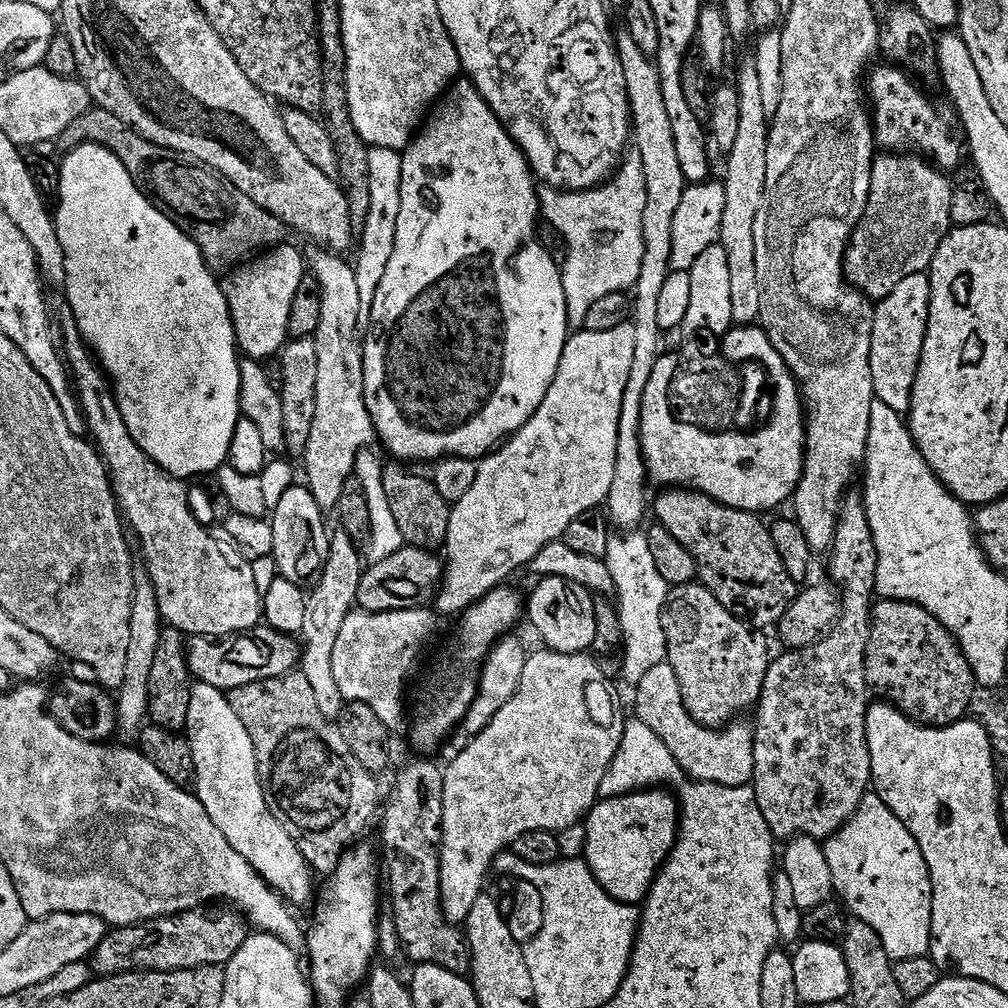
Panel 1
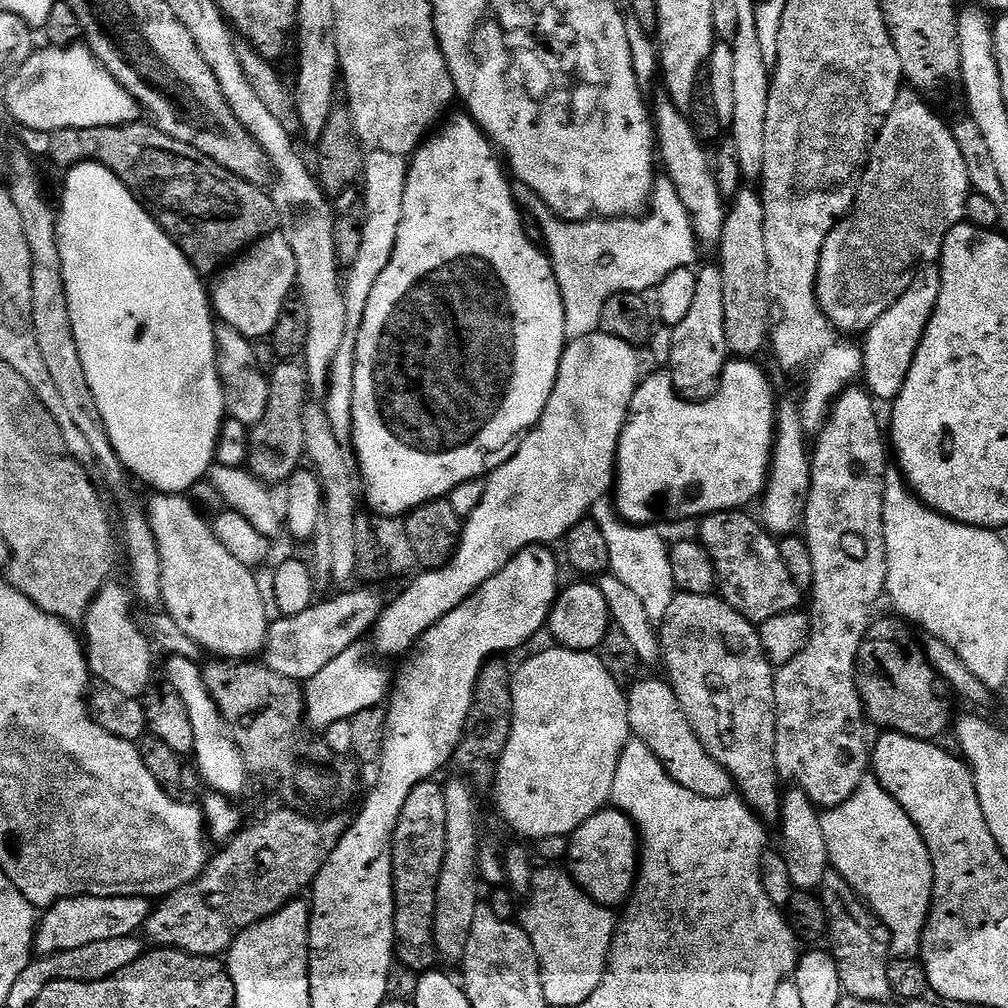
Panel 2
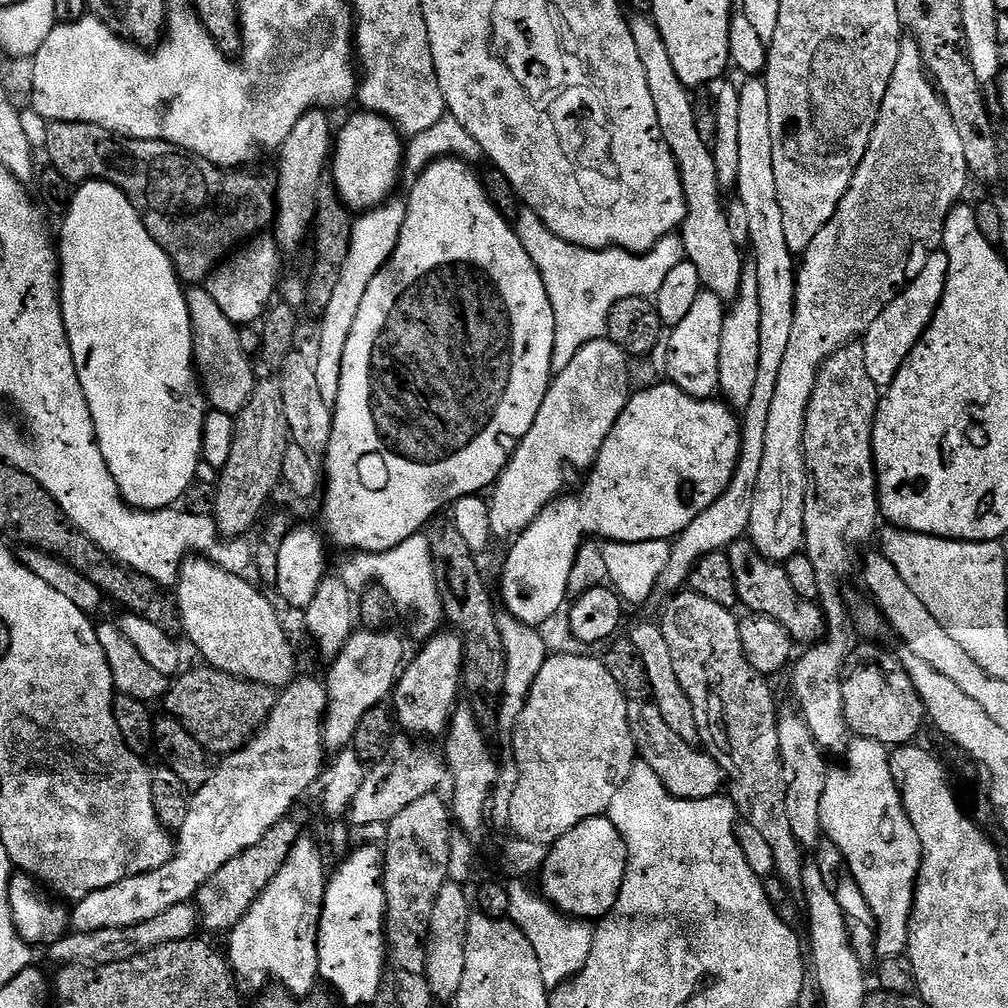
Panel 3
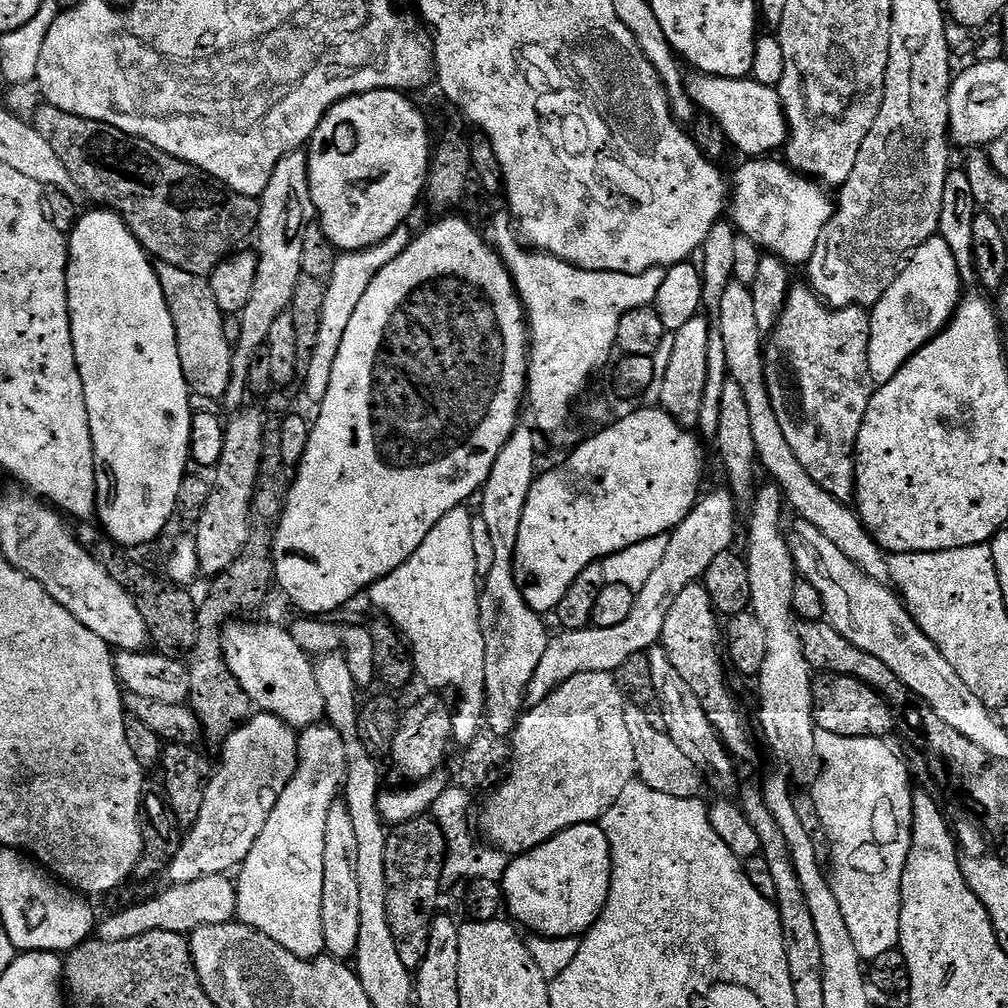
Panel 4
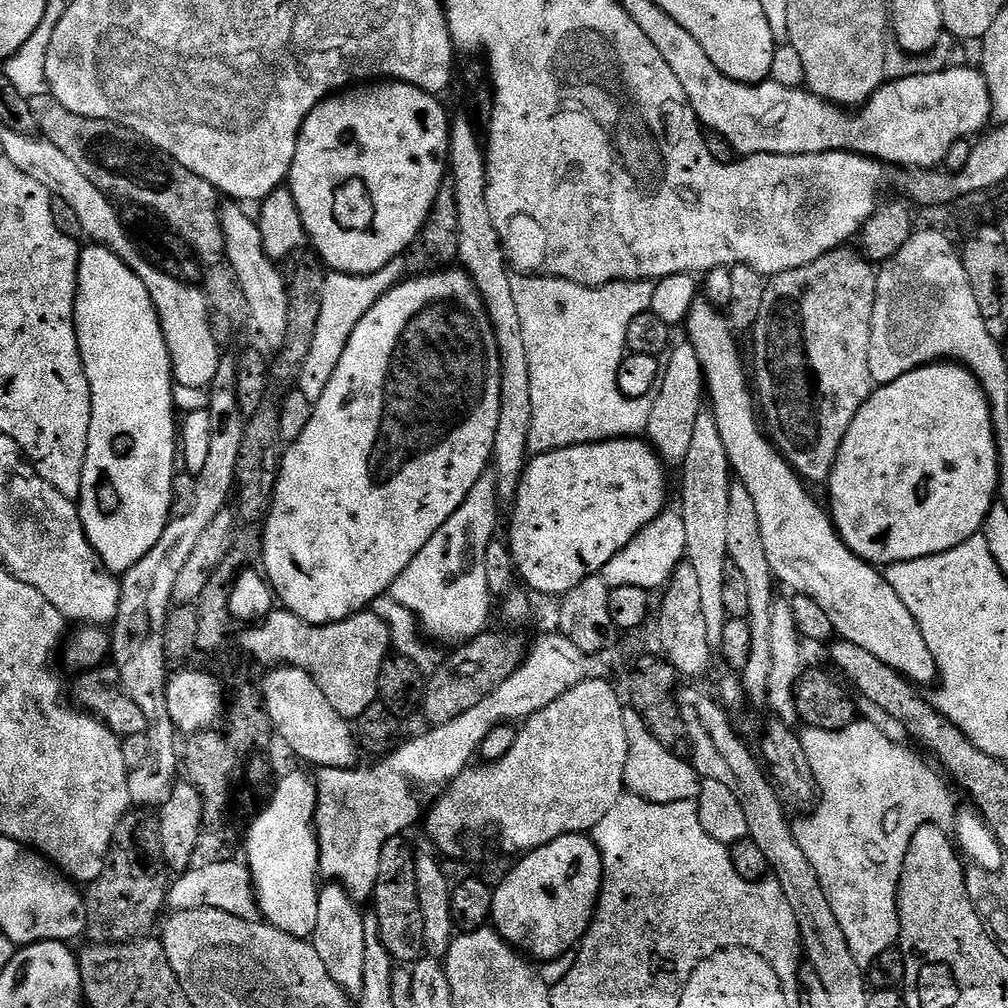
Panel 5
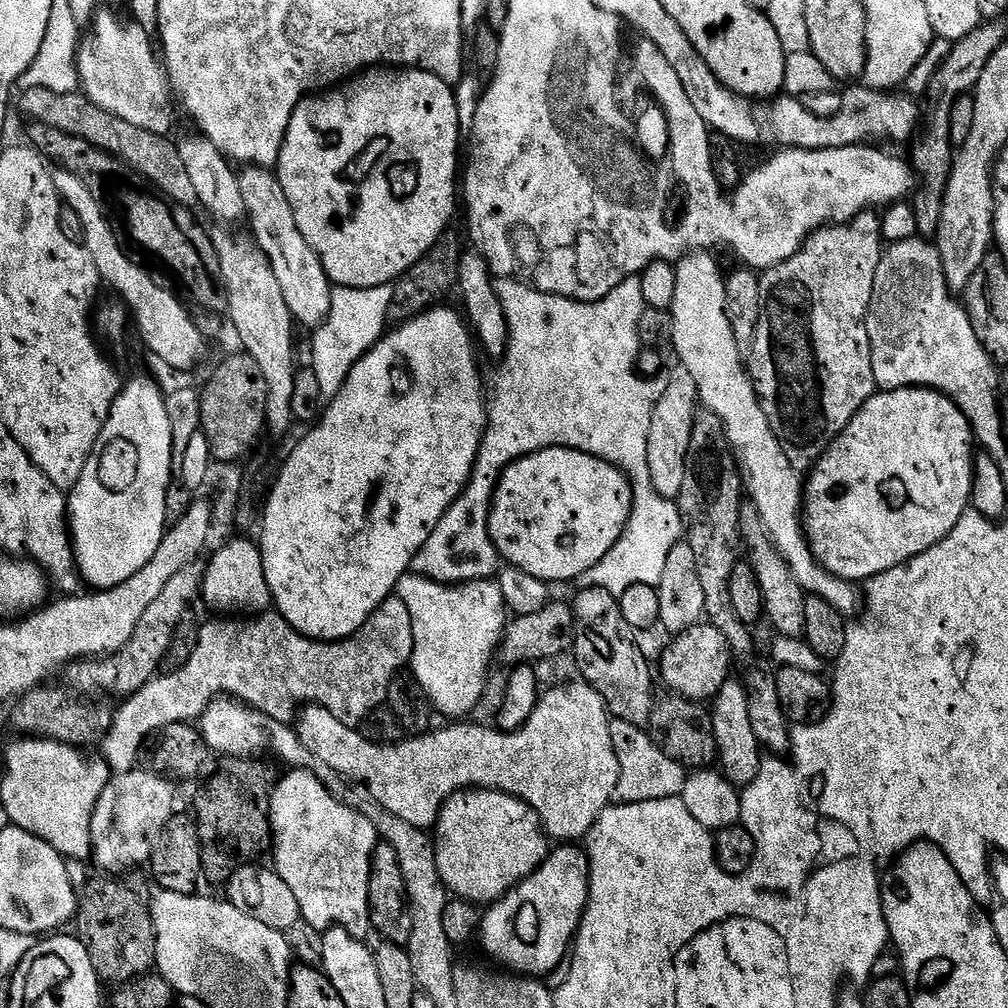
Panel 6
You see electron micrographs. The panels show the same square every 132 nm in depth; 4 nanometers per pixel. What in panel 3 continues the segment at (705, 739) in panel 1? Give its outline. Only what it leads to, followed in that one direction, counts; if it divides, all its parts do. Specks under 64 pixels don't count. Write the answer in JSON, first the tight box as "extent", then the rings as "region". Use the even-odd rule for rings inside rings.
{"extent":[628,699,726,800],"region":[[[651,699],[629,700],[628,721],[639,759],[650,770],[654,770],[658,778],[662,778],[662,786],[669,794],[679,800],[705,800],[721,795],[726,777],[718,762],[714,762],[714,758],[696,744],[678,738],[678,734],[674,734],[674,730],[666,726],[666,718],[662,718],[655,702]]]}

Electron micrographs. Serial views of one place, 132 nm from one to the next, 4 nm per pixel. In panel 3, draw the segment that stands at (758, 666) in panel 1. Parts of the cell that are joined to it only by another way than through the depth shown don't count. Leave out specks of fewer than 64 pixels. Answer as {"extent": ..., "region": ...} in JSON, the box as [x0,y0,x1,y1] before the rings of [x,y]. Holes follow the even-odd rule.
{"extent":[659,590,806,893],"region":[[[681,590],[669,600],[672,601],[664,612],[664,620],[659,621],[659,626],[666,634],[666,642],[670,642],[674,674],[678,674],[678,682],[682,682],[686,698],[690,698],[690,706],[694,706],[699,743],[703,751],[712,756],[714,762],[718,762],[726,777],[727,787],[732,787],[730,799],[736,805],[739,819],[754,826],[770,846],[771,853],[774,854],[775,875],[780,877],[789,892],[803,893],[802,870],[806,863],[806,852],[800,847],[798,838],[794,838],[794,830],[786,815],[786,774],[778,746],[780,716],[776,712],[776,696],[768,685],[771,683],[762,674],[758,674],[758,670],[754,670],[750,662],[746,662],[746,654],[742,650],[740,620],[733,609],[718,606],[718,602],[710,602],[710,598],[702,598],[702,594],[691,590]]]}

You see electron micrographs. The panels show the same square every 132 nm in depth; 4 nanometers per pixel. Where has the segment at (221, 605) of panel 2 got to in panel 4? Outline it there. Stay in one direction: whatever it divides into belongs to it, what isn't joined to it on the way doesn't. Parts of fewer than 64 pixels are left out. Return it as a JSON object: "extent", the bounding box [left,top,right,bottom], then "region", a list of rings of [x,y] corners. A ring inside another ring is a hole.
{"extent":[224,622,326,730],"region":[[[238,622],[229,623],[224,630],[224,657],[253,705],[260,712],[282,718],[297,730],[321,723],[326,713],[322,690],[318,690],[314,660],[294,642],[291,631],[267,622],[235,623]]]}

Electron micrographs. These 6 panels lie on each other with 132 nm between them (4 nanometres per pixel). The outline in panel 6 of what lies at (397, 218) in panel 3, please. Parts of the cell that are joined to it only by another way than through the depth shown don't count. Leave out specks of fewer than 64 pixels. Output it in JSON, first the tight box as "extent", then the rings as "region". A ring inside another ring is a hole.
{"extent":[310,284,394,401],"region":[[[391,284],[373,288],[333,287],[330,314],[324,319],[324,323],[311,333],[310,367],[318,378],[318,390],[322,390],[325,401],[333,400],[339,394],[353,366],[385,335],[386,325],[389,323],[387,310],[391,298],[394,297],[392,287]]]}

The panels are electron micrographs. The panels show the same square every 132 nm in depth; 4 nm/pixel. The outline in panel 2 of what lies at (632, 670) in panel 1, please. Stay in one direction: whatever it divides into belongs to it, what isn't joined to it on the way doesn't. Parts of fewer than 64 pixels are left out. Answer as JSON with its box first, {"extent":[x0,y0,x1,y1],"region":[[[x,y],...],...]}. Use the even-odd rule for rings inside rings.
{"extent":[590,495,678,622],"region":[[[611,495],[598,498],[598,502],[594,502],[590,518],[596,523],[598,530],[602,530],[602,535],[606,537],[606,546],[610,546],[608,566],[611,575],[622,578],[622,582],[626,582],[626,586],[630,586],[630,590],[638,594],[642,607],[646,609],[646,614],[650,614],[653,622],[663,622],[666,610],[670,610],[670,602],[678,594],[674,574],[670,570],[669,545],[664,544],[655,527],[629,524],[624,520],[616,511]]]}

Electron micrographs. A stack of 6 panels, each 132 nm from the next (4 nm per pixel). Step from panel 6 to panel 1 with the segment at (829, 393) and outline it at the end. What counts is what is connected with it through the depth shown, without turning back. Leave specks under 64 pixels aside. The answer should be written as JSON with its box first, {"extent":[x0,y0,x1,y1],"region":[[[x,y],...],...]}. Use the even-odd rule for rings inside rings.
{"extent":[751,499,879,842],"region":[[[849,499],[845,503],[844,511],[840,515],[840,526],[836,531],[836,538],[830,549],[832,555],[832,577],[831,583],[838,586],[838,591],[842,597],[840,606],[840,621],[837,622],[835,630],[822,642],[818,642],[812,648],[797,648],[795,650],[785,651],[785,656],[777,655],[772,661],[766,674],[764,690],[760,695],[760,703],[756,720],[754,719],[754,778],[751,787],[756,789],[758,804],[762,814],[766,818],[766,824],[769,826],[775,839],[780,842],[787,842],[798,836],[809,836],[821,842],[827,841],[836,835],[843,828],[844,824],[858,810],[858,806],[863,802],[864,797],[869,795],[870,785],[872,782],[872,767],[870,766],[870,750],[866,742],[866,714],[870,707],[870,689],[868,679],[866,678],[866,646],[870,638],[872,629],[872,609],[874,607],[874,597],[877,595],[876,575],[878,574],[879,556],[876,553],[874,534],[871,530],[871,524],[868,521],[868,511],[865,505],[858,499]]]}

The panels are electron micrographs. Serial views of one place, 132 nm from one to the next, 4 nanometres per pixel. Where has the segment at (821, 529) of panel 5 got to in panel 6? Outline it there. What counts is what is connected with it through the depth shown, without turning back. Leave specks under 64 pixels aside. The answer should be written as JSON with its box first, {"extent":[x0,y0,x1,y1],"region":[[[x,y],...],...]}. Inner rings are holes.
{"extent":[671,250,862,618],"region":[[[693,250],[684,256],[675,265],[676,277],[678,278],[678,290],[674,290],[674,302],[671,306],[672,317],[674,318],[674,338],[671,342],[671,347],[676,348],[676,356],[678,359],[679,367],[690,370],[690,374],[694,377],[694,382],[698,382],[698,394],[700,395],[700,404],[703,405],[705,409],[709,412],[713,412],[722,422],[724,427],[724,433],[728,439],[728,445],[732,448],[732,454],[736,457],[736,462],[740,470],[742,477],[742,488],[746,493],[747,499],[755,506],[758,510],[758,514],[762,518],[762,526],[766,526],[766,534],[772,539],[772,545],[775,546],[778,555],[784,559],[786,566],[790,566],[790,574],[794,574],[794,578],[798,582],[798,586],[804,588],[805,593],[808,596],[817,596],[822,598],[826,602],[830,602],[830,606],[834,606],[834,610],[838,610],[845,618],[852,618],[852,615],[856,611],[861,611],[862,608],[862,596],[856,593],[857,585],[850,580],[843,580],[838,578],[834,574],[830,574],[819,562],[814,558],[812,553],[812,547],[808,544],[808,538],[804,535],[804,526],[802,523],[802,513],[804,511],[804,485],[805,481],[802,479],[802,474],[794,466],[790,466],[790,458],[786,458],[786,454],[782,450],[782,446],[778,442],[778,438],[774,434],[774,430],[770,430],[770,422],[766,422],[766,414],[762,410],[760,405],[760,399],[756,397],[756,391],[752,385],[752,378],[748,374],[748,369],[746,367],[745,357],[739,350],[739,345],[734,338],[734,330],[731,329],[731,324],[729,318],[727,318],[727,306],[726,306],[726,284],[725,284],[725,273],[720,273],[720,268],[716,265],[716,260],[711,251],[708,250]]]}

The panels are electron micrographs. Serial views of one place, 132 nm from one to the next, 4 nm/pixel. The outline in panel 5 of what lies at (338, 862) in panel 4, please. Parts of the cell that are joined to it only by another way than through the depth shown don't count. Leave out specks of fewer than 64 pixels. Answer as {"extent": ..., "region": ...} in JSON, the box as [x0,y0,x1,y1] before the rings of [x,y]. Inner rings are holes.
{"extent":[310,882,366,997],"region":[[[328,882],[320,889],[318,898],[318,926],[310,938],[318,958],[326,962],[326,970],[334,982],[342,986],[349,996],[359,997],[363,990],[366,963],[366,934],[364,933],[364,912],[361,905],[342,884]]]}

